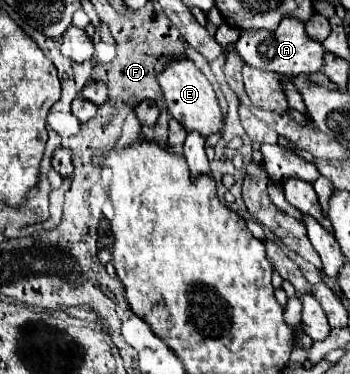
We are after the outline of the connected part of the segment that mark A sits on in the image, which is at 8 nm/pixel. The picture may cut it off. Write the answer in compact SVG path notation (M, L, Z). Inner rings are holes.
M286 16L286 20L282 20L278 30L274 30L274 32L242 32L242 36L238 38L238 44L234 44L234 50L240 52L240 56L244 58L244 62L248 66L254 66L254 68L260 68L266 72L284 74L290 78L300 76L300 74L318 72L324 64L322 44L312 40L310 36L306 36L304 22L294 20L290 16Z

